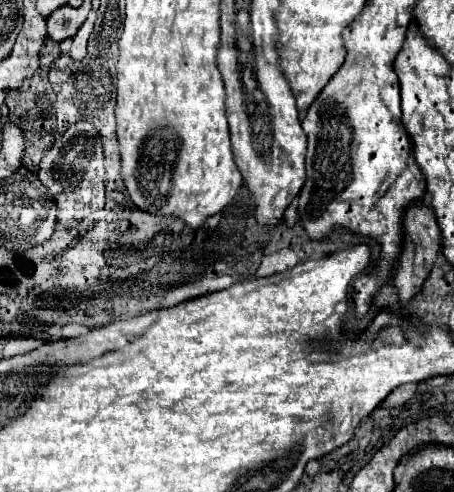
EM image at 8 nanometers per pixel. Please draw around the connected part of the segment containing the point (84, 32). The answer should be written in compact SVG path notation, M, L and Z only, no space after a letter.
M90 12L86 22L82 24L82 28L78 30L78 34L74 36L72 40L72 50L70 50L70 56L80 62L84 56L86 56L86 46L88 46L88 40L90 40L90 34L94 30L94 24L96 24L96 12Z

